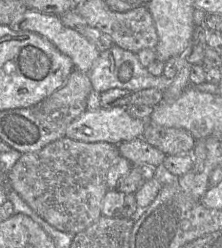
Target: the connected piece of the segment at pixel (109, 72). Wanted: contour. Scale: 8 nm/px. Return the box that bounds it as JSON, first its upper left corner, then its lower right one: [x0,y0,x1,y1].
[87,44,140,93]

